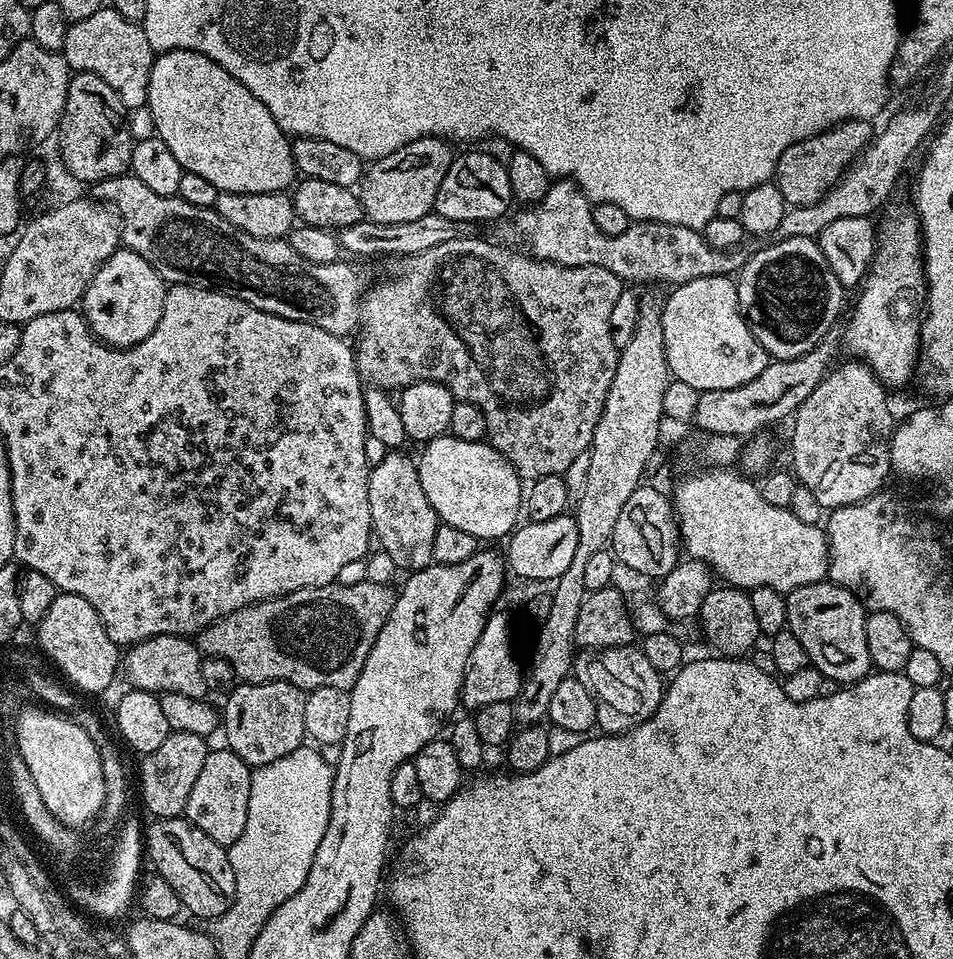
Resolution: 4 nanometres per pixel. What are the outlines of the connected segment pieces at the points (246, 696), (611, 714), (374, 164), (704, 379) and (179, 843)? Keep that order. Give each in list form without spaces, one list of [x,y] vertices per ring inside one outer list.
[[[275,680],[265,684],[235,685],[237,688],[228,696],[222,708],[222,732],[228,751],[238,754],[242,762],[255,770],[276,762],[278,758],[286,758],[295,748],[305,743],[304,719],[306,706],[305,693],[290,682]]]
[[[635,643],[577,651],[574,675],[595,698],[596,719],[599,727],[608,734],[629,731],[649,720],[662,702],[666,687],[662,673],[650,666],[646,654]]]
[[[423,136],[414,142],[406,142],[394,154],[386,154],[381,160],[371,161],[363,169],[363,176],[358,183],[358,195],[363,215],[374,223],[404,223],[417,221],[423,215],[431,213],[436,206],[438,186],[442,186],[442,178],[446,178],[446,170],[450,170],[454,159],[453,145],[442,136]]]
[[[707,276],[694,278],[694,282],[677,284],[667,293],[662,314],[662,338],[666,350],[666,362],[669,373],[675,379],[687,382],[701,392],[710,390],[730,390],[734,386],[742,386],[770,363],[768,352],[754,338],[740,312],[740,303],[736,293],[736,280],[732,276]]]
[[[159,818],[151,821],[152,825],[143,833],[143,847],[147,859],[152,859],[155,875],[166,878],[174,886],[181,905],[196,916],[205,916],[208,922],[217,916],[226,914],[236,897],[234,866],[230,866],[228,848],[214,842],[210,834],[198,830],[187,818]]]

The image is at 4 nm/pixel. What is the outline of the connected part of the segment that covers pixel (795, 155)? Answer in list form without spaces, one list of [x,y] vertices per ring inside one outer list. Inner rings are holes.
[[[843,120],[825,132],[794,142],[778,158],[774,182],[790,206],[817,204],[840,181],[867,144],[872,143],[874,124],[871,120]]]

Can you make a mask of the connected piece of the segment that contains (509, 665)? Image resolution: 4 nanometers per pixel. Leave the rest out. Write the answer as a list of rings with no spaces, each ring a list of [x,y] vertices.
[[[493,611],[485,619],[484,629],[474,646],[468,659],[468,669],[464,671],[464,681],[460,687],[460,704],[468,710],[477,710],[492,702],[508,702],[517,699],[520,695],[520,684],[524,681],[524,668],[522,656],[516,653],[516,636],[512,633],[512,620],[504,612]]]

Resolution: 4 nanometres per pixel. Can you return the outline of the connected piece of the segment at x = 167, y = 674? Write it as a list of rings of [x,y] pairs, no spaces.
[[[155,636],[141,644],[131,645],[122,656],[122,676],[132,680],[132,688],[163,694],[186,694],[186,698],[205,699],[209,694],[208,680],[204,677],[202,653],[188,636]]]

